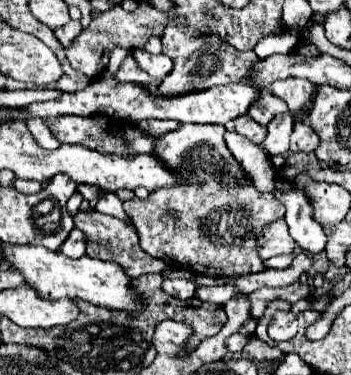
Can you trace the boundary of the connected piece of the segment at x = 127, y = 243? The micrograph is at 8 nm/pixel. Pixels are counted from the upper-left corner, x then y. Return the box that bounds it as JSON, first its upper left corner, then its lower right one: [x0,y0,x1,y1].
[75,210,197,286]

